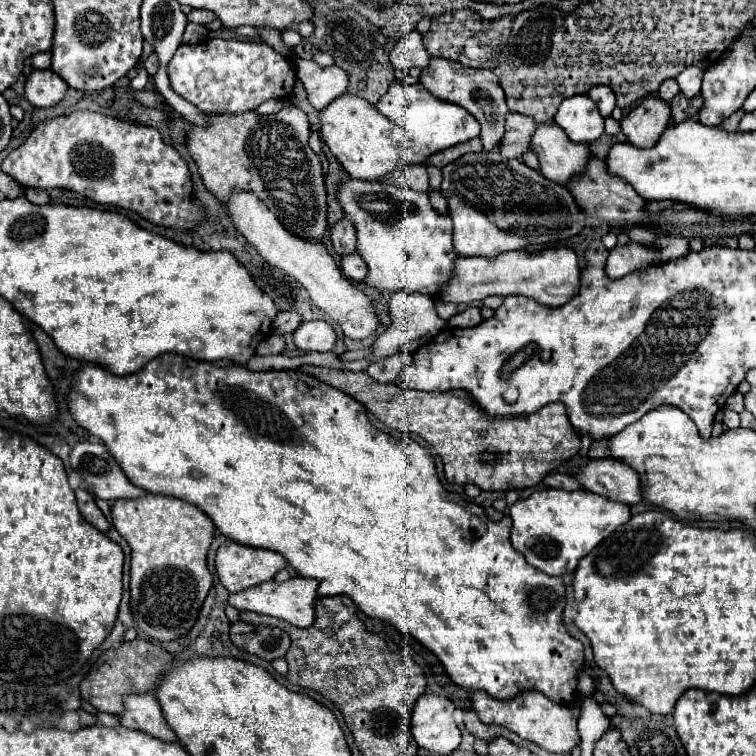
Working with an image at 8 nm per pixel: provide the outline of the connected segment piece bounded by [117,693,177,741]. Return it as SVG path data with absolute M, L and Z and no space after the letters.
M145 693L145 695L125 695L123 699L123 713L117 715L123 727L143 731L151 737L163 739L163 741L175 741L177 737L165 723L161 715L161 707L155 699L155 695Z

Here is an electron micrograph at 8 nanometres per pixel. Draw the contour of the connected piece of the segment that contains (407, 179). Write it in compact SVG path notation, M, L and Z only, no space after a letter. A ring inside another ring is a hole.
M405 165L399 171L401 171L399 181L405 183L405 187L409 187L413 191L423 191L423 193L429 189L427 171L423 165Z

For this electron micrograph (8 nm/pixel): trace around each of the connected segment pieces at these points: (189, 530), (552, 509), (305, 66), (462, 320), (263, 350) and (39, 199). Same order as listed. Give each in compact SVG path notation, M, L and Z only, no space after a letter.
M153 493L133 501L115 501L111 517L115 529L131 547L131 613L137 627L155 641L179 639L193 627L213 585L205 555L215 525L195 505Z
M543 489L531 493L531 497L511 505L509 515L513 519L511 543L525 555L527 563L547 575L567 575L573 573L577 561L585 557L593 547L597 547L605 537L609 537L617 527L631 519L631 507L605 499L597 493L577 489Z
M297 59L297 77L301 79L305 91L307 91L307 101L315 109L327 107L337 95L345 93L349 87L349 75L341 67L319 67L315 61L305 61Z
M473 305L473 311L461 311L461 313L457 313L455 317L451 317L451 319L449 319L449 325L451 325L451 327L465 329L465 327L477 325L479 321L483 321L483 317L481 317L481 307L479 307L479 305Z
M271 334L264 339L257 347L257 355L268 356L284 352L285 341L282 335Z
M25 189L25 197L35 205L45 205L49 201L47 191L43 191L43 189Z

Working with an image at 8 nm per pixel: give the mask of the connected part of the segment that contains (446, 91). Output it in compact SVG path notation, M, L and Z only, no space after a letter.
M431 59L429 65L421 71L419 81L431 95L467 109L481 123L483 133L479 137L483 141L485 151L493 151L497 147L505 131L505 113L509 109L505 105L505 95L499 85L499 79L493 71L465 67L461 63L451 63L449 59Z

